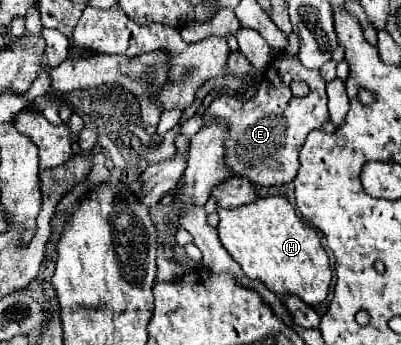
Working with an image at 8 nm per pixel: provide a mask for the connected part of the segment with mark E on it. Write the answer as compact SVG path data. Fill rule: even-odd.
M279 53L271 59L269 67L263 73L263 79L251 99L239 99L239 97L227 97L219 95L213 99L209 109L205 111L205 125L213 121L213 117L225 119L231 123L231 137L227 141L227 167L231 169L233 177L245 177L253 185L283 185L295 179L295 173L299 169L299 149L305 141L305 137L313 129L321 129L323 123L329 121L327 111L327 93L325 93L325 79L315 69L305 69L297 55L289 57L285 53ZM291 81L305 81L309 85L309 93L305 97L293 97L291 95Z

